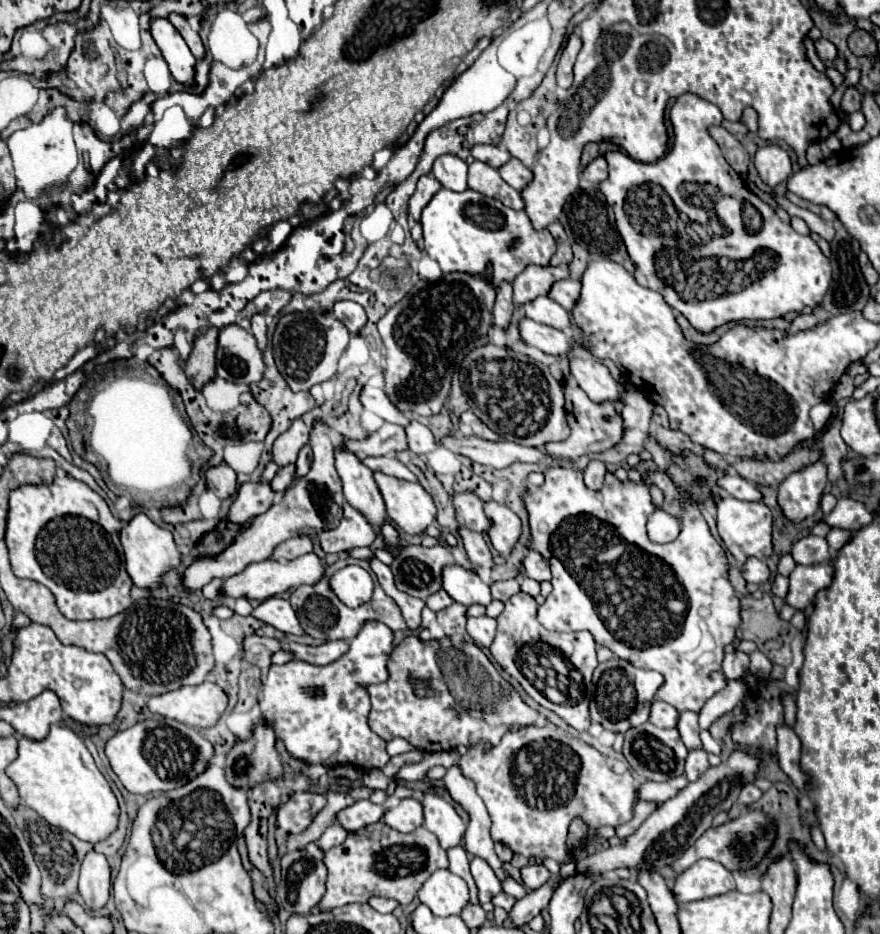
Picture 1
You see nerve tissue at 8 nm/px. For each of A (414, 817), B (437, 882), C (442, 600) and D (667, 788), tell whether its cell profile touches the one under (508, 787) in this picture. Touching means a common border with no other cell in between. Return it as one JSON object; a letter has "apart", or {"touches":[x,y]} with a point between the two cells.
{"A":"apart","B":"apart","C":"apart","D":{"touches":[636,791]}}

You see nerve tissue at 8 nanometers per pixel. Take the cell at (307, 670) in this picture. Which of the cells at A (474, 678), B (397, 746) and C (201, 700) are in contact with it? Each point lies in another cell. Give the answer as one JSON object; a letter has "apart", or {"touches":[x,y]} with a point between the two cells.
{"A":{"touches":[370,698]},"B":{"touches":[387,750]},"C":"apart"}

